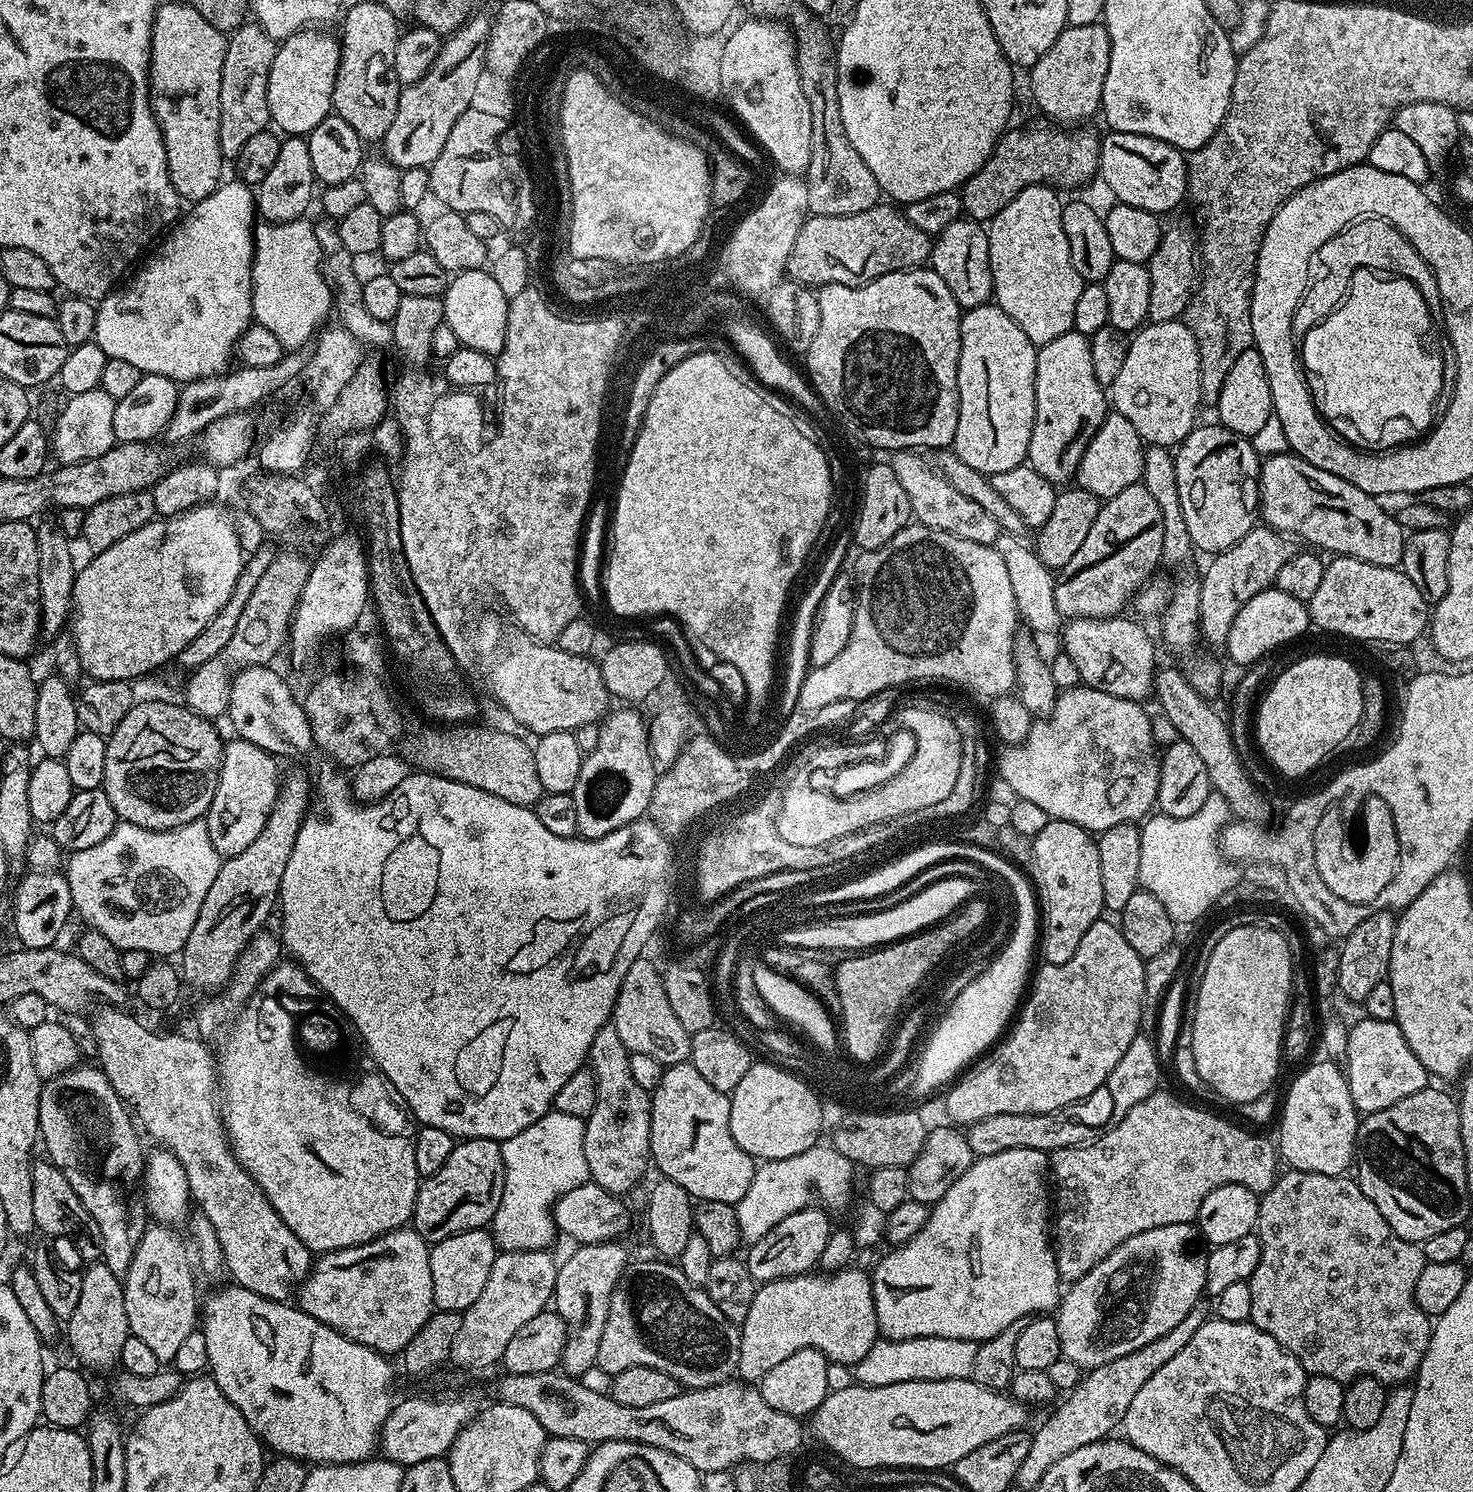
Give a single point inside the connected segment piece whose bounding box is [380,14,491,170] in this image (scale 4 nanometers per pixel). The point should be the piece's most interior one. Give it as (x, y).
(427, 109)

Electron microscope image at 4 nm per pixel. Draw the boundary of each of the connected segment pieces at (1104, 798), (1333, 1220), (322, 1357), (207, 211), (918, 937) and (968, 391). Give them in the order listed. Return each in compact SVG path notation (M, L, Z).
M1065 688L1057 695L1056 704L1046 718L1033 719L1032 729L1021 744L1003 749L1000 772L1019 799L1034 802L1053 820L1069 820L1087 832L1099 834L1110 830L1110 826L1143 821L1156 808L1160 777L1152 716L1144 707L1139 700L1118 698L1097 688Z
M1288 1170L1277 1175L1274 1186L1269 1192L1260 1196L1260 1209L1256 1219L1255 1231L1260 1238L1262 1254L1258 1262L1258 1270L1249 1278L1250 1286L1250 1323L1258 1326L1274 1342L1278 1342L1304 1367L1308 1376L1325 1376L1334 1378L1339 1384L1347 1385L1357 1380L1359 1376L1369 1376L1386 1386L1408 1384L1420 1368L1422 1358L1430 1346L1433 1321L1416 1305L1414 1298L1414 1286L1418 1284L1418 1274L1422 1274L1424 1265L1424 1249L1419 1243L1411 1240L1403 1240L1394 1230L1390 1230L1390 1222L1382 1218L1378 1206L1362 1194L1360 1185L1351 1175L1331 1176L1330 1174L1310 1174L1309 1172L1297 1172Z
M231 1287L214 1293L205 1304L204 1301L202 1304L202 1331L206 1334L206 1354L208 1355L207 1371L212 1381L218 1386L218 1390L222 1390L222 1394L226 1394L226 1398L230 1398L234 1406L238 1406L238 1410L251 1426L253 1434L271 1451L273 1448L273 1453L289 1456L290 1459L307 1462L312 1466L352 1464L369 1459L377 1451L380 1431L384 1428L384 1423L391 1414L394 1403L393 1397L388 1397L388 1387L392 1384L392 1364L388 1361L391 1359L383 1352L375 1352L370 1346L362 1346L338 1334L338 1330L318 1322L318 1318L306 1314L299 1306L292 1305L291 1308L291 1303L267 1300L245 1288Z
M243 182L235 183L221 183L214 194L195 201L189 207L192 209L189 212L187 209L175 227L155 245L156 253L135 269L132 284L109 292L99 301L94 343L102 346L108 358L123 358L138 366L142 374L162 374L177 382L229 371L238 338L254 320L252 257L254 225L258 220L253 189Z
M964 906L952 913L935 927L917 932L887 946L865 951L863 954L852 954L835 965L836 989L842 1002L839 1019L842 1021L842 1041L852 1048L849 1055L858 1062L866 1062L876 1052L880 1037L884 1034L889 1017L896 1011L900 999L919 980L920 975L932 962L944 952L945 948L968 933L976 924L980 925L982 912L978 906Z
M994 302L983 304L977 308L969 308L960 317L960 357L958 358L958 394L960 395L960 405L958 406L958 430L954 434L951 447L958 458L962 458L962 462L966 462L966 466L974 466L974 470L984 473L989 478L994 474L1002 474L1002 470L1014 470L1019 464L1025 463L1028 459L1030 434L1034 430L1034 414L1036 413L1037 351L1037 345L1032 344L1030 338L1026 338L1026 334L1022 334L1022 326L1018 326L1018 322L1014 322L1014 318L1010 318L1010 314L1006 314Z

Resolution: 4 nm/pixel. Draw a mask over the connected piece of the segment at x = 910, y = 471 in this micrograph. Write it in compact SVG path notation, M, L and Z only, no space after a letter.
M896 450L891 453L890 463L894 474L898 474L898 482L902 490L906 490L906 498L910 498L912 515L915 523L930 526L934 530L946 530L946 534L954 534L958 538L966 538L966 542L995 545L1002 534L998 522L978 502L970 502L966 494L954 490L947 477L931 467L924 468L924 460L919 451Z

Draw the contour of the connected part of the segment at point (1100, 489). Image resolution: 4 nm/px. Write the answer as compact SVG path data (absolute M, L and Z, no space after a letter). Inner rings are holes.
M1109 411L1104 417L1102 426L1094 434L1094 438L1086 446L1086 454L1082 454L1082 462L1078 462L1074 477L1075 487L1084 488L1090 494L1099 496L1101 501L1114 498L1114 494L1122 494L1126 486L1141 483L1144 471L1144 449L1146 445L1141 440L1138 430L1122 414Z

